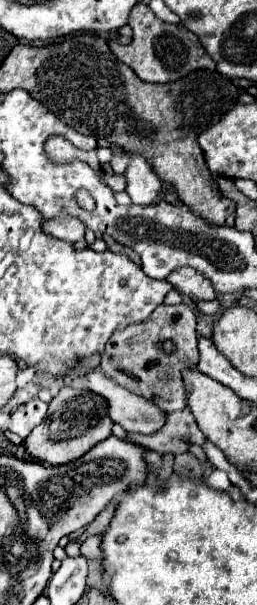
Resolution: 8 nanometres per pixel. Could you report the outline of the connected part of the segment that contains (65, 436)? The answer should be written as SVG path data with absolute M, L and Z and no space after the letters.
M64 387L50 403L48 415L44 421L30 433L30 437L24 441L26 451L30 457L38 461L48 461L50 465L64 465L70 461L80 459L84 453L88 453L92 447L96 447L100 441L112 435L114 421L108 417L108 401L90 389L74 389Z

